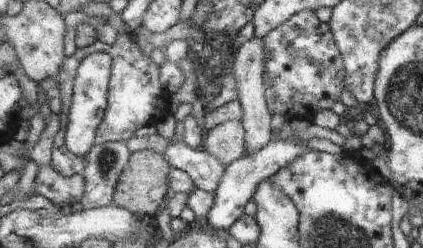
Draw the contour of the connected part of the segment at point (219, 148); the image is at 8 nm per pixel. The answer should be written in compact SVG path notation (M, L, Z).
M241 120L227 121L223 124L217 125L215 128L207 132L204 148L212 156L220 158L225 165L229 166L233 162L246 157L246 129Z

